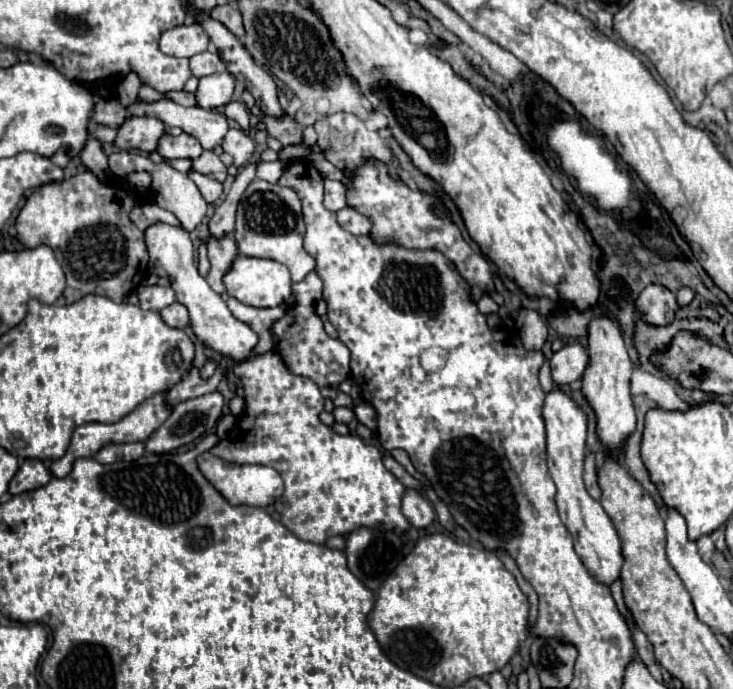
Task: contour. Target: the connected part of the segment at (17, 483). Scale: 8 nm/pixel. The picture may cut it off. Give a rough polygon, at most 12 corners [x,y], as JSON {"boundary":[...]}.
{"boundary":[[27,459],[11,479],[9,493],[47,485],[51,471],[39,459]]}

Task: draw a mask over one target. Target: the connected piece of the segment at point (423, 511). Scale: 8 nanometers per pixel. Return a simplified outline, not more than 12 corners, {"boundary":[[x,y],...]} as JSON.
{"boundary":[[417,489],[403,493],[401,511],[415,527],[427,527],[433,507]]}

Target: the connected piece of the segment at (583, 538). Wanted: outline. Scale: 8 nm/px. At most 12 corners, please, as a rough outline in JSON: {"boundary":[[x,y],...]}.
{"boundary":[[557,387],[545,397],[557,511],[585,567],[611,585],[619,535],[583,485],[587,417]]}

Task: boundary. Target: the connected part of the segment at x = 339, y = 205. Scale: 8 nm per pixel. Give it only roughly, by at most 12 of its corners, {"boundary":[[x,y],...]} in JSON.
{"boundary":[[325,179],[325,207],[339,211],[347,205],[341,181]]}

